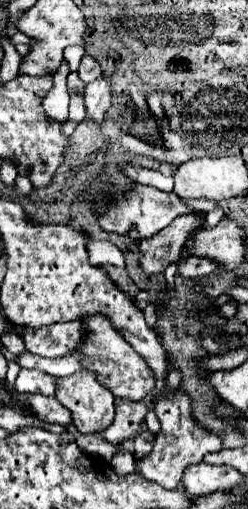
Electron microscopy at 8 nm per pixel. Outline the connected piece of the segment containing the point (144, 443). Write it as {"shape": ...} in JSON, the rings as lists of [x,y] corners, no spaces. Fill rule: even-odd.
{"shape":[[[147,429],[135,437],[135,441],[133,441],[135,457],[145,455],[147,451],[151,451],[151,447],[153,447],[153,441],[151,441],[151,439],[153,439],[153,433],[151,433],[151,431],[147,431]]]}

